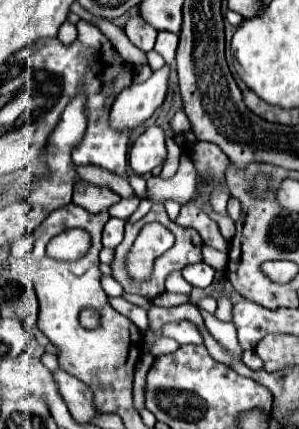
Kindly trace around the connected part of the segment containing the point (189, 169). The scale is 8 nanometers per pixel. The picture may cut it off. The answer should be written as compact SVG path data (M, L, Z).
M182 152L178 172L164 180L164 178L148 178L148 198L150 200L174 200L178 204L186 204L198 196L198 176L196 168L188 156Z

